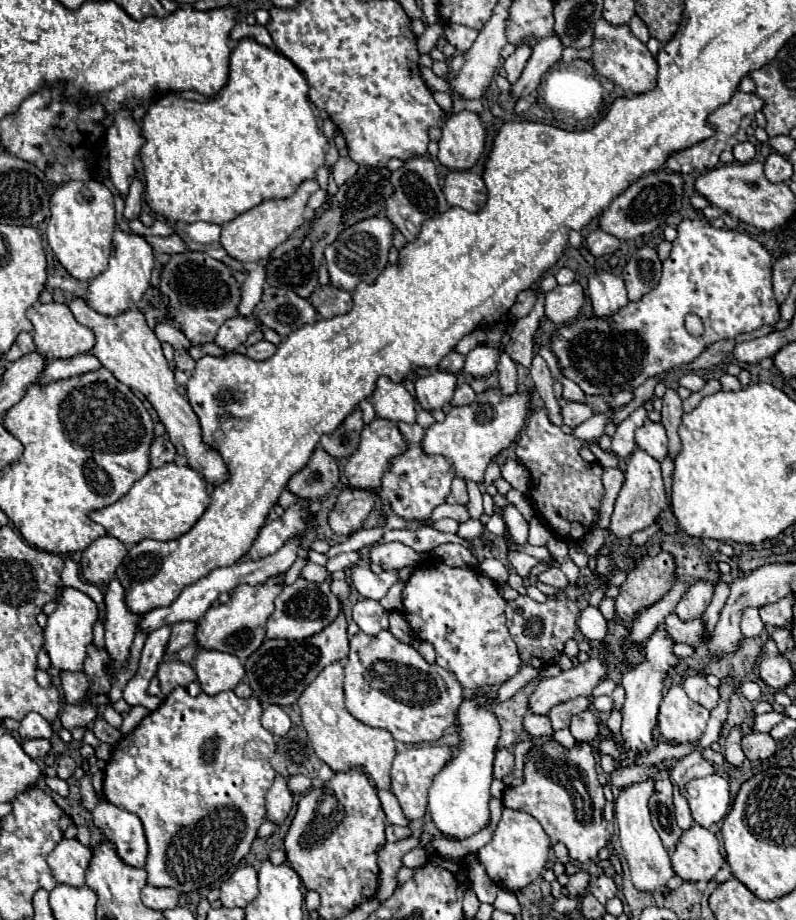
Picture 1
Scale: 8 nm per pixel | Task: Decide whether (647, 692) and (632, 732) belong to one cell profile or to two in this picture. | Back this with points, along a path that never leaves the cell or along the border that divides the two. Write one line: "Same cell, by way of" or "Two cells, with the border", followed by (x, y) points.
Same cell, by way of (639, 713)

